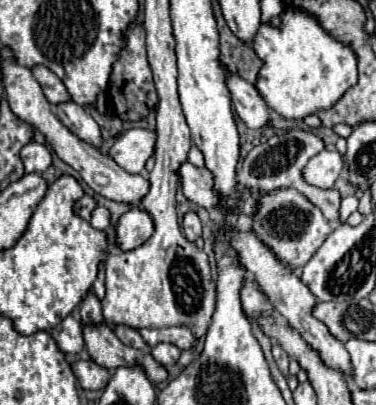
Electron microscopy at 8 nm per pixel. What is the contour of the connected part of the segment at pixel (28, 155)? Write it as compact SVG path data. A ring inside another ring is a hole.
M31 142L21 150L25 172L45 172L51 166L51 154L43 144Z

